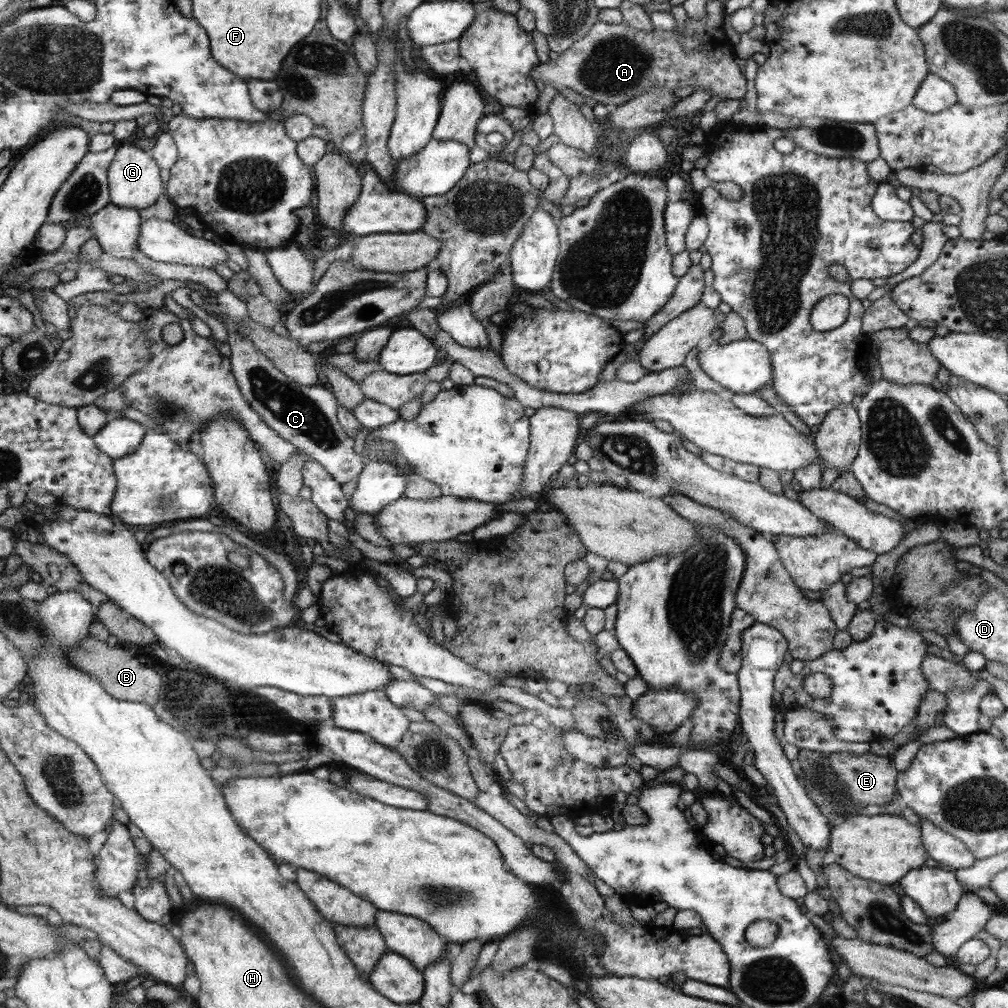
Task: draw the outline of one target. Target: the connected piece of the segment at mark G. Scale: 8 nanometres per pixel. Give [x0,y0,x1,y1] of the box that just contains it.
[108,144,165,212]

